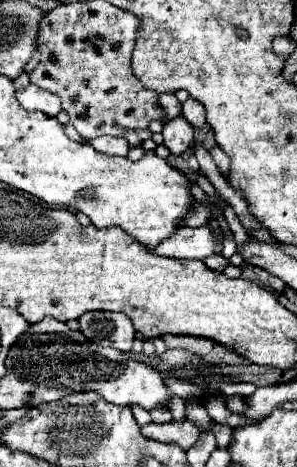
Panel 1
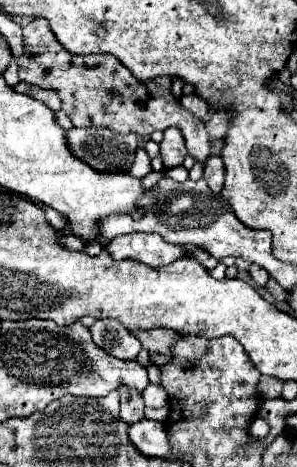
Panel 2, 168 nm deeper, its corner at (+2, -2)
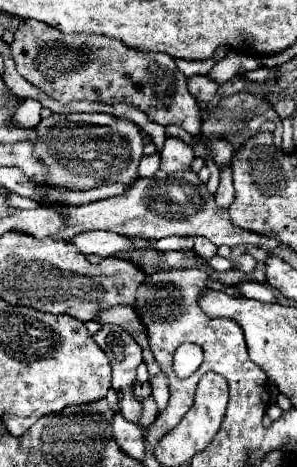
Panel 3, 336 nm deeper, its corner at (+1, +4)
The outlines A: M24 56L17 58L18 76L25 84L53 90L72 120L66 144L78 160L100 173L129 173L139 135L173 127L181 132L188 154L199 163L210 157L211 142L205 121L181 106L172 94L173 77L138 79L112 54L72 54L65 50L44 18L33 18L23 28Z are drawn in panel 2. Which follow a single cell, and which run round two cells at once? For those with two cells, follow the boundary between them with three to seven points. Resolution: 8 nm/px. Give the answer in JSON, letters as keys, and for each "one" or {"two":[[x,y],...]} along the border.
{"A":{"two":[[74,127],[105,126],[122,133],[132,132],[138,135]]}}

